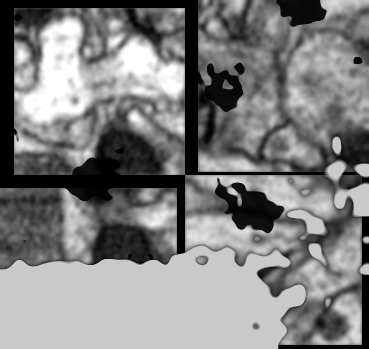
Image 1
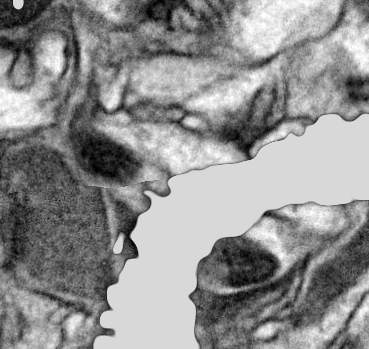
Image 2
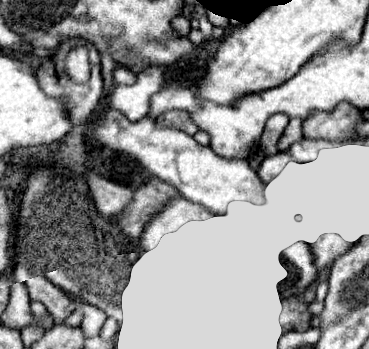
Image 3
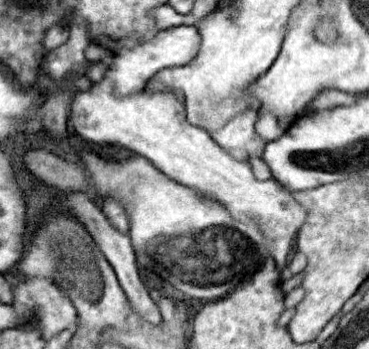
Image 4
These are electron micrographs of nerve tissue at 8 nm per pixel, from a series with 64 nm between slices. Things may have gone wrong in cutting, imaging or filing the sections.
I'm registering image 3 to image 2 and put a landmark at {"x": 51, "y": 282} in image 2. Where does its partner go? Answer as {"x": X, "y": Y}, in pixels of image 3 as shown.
{"x": 74, "y": 281}

